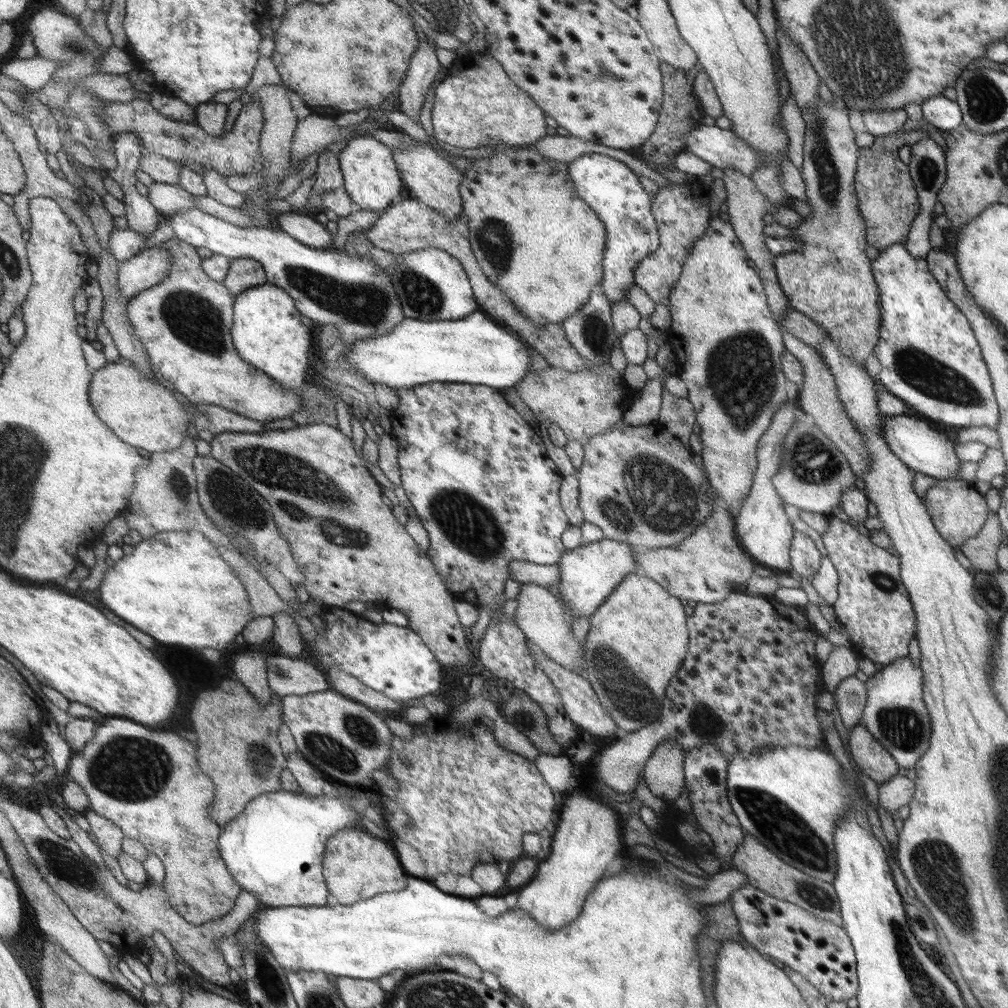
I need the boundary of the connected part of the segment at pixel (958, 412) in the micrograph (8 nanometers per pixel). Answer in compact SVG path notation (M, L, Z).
M893 244L874 260L874 277L881 286L883 318L881 342L874 347L873 355L882 365L878 381L886 387L886 392L912 406L922 416L946 426L961 429L986 426L995 430L1000 424L1001 408L996 404L979 342L974 338L975 332L968 317L950 300L937 277L930 272L928 261L914 257L905 244Z

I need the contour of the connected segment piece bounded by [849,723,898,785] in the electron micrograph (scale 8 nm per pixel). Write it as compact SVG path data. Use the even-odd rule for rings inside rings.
M863 723L852 728L849 746L859 768L879 785L898 774L896 758Z

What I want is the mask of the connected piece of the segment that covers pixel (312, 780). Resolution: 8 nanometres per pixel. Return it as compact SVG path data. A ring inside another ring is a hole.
M298 752L286 754L286 766L301 786L300 792L304 792L308 796L323 794L322 786L326 780L322 777L321 772Z

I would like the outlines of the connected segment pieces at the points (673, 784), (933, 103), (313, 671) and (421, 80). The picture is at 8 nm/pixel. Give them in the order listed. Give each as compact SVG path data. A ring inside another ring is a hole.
M668 739L646 763L644 780L654 796L664 802L672 803L684 792L685 753L674 739Z
M945 96L930 97L921 106L924 119L943 131L952 131L963 124L961 108Z
M279 653L268 655L266 672L268 686L278 696L304 696L331 688L329 679L314 665Z
M426 34L424 40L421 40L421 46L418 46L417 54L414 54L412 62L409 64L408 74L401 84L401 90L397 95L400 111L408 115L413 121L420 122L420 112L426 99L428 88L434 81L434 76L442 71L438 56L436 55L436 42Z

